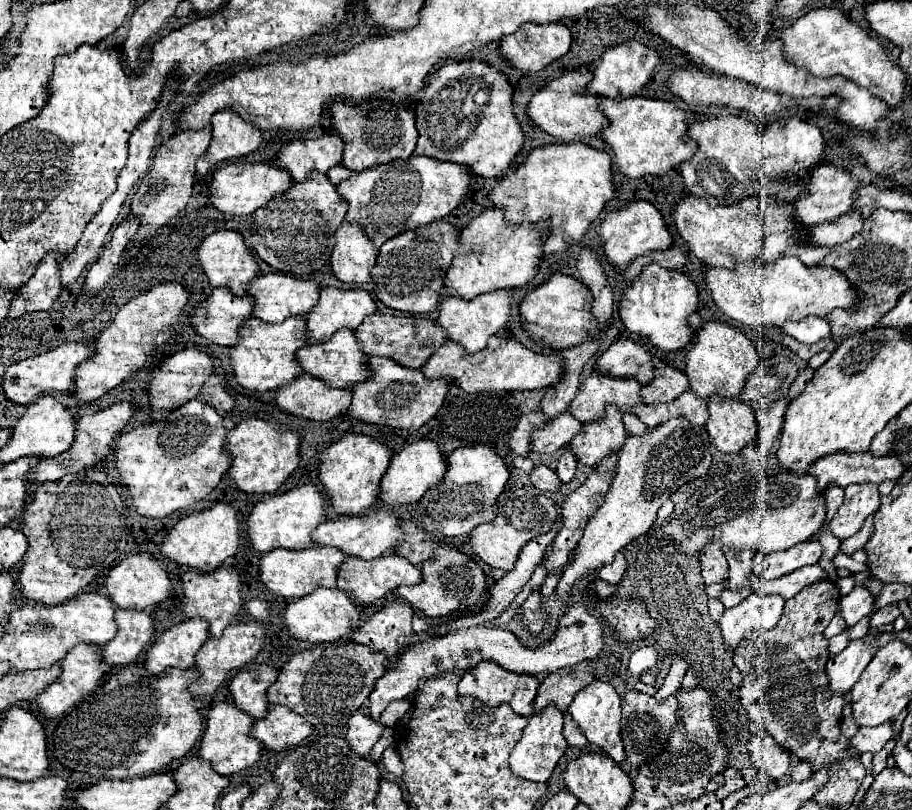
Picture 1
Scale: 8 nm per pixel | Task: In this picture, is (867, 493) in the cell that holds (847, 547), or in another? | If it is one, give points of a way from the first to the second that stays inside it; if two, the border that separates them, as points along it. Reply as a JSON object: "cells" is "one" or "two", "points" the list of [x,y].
{"cells":"two","points":[[841,541],[847,540],[848,538],[850,538],[850,536],[854,536],[856,532],[859,532],[862,529],[864,522],[867,519],[872,518]]}

